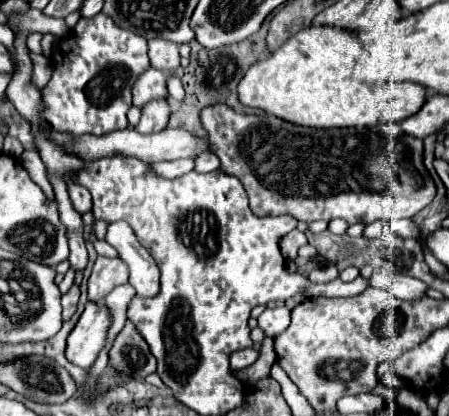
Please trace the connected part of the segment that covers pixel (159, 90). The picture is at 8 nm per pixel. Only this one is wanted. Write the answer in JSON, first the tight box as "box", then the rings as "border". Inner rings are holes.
{"box":[132,68,168,110],"border":[[[148,68],[142,74],[142,78],[138,78],[138,82],[134,84],[132,94],[134,94],[134,106],[138,106],[140,110],[152,100],[166,100],[168,98],[166,74],[156,68]]]}

